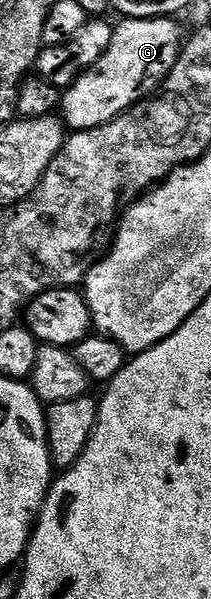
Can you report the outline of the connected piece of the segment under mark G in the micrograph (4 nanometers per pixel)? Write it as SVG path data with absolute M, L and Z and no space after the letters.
M156 16L150 20L135 20L125 18L114 27L111 46L92 64L86 72L81 73L68 88L64 89L59 105L59 116L66 129L82 132L95 126L103 126L111 122L121 112L128 112L132 104L136 104L146 94L152 94L160 88L162 82L171 74L175 62L181 56L183 35L177 29L177 20Z

